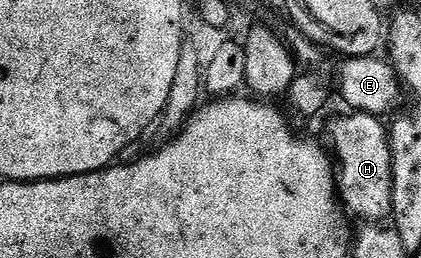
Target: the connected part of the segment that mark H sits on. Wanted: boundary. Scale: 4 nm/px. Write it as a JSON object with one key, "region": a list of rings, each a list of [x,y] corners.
{"region":[[[345,114],[349,115],[342,119],[333,119],[329,123],[328,146],[339,164],[339,199],[350,216],[358,215],[365,219],[361,221],[377,225],[392,216],[390,128],[375,115]]]}

